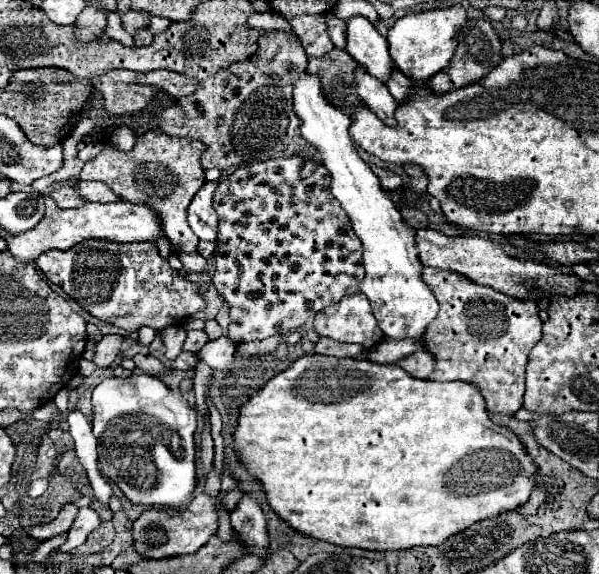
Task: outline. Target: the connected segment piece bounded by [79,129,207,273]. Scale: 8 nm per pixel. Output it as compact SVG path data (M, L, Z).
M159 129L147 131L141 137L137 137L137 143L131 151L123 153L117 151L111 145L105 145L103 151L87 161L81 169L79 179L81 181L101 181L109 185L109 189L121 197L121 201L129 203L143 203L151 207L157 217L161 219L161 227L171 241L171 245L177 249L177 255L183 263L183 267L189 273L199 273L205 267L205 259L197 253L199 239L195 233L191 233L191 227L187 225L185 211L187 205L191 203L191 197L201 189L205 183L205 171L199 163L201 153L205 143L197 139L187 139L187 137L175 137L167 135Z

